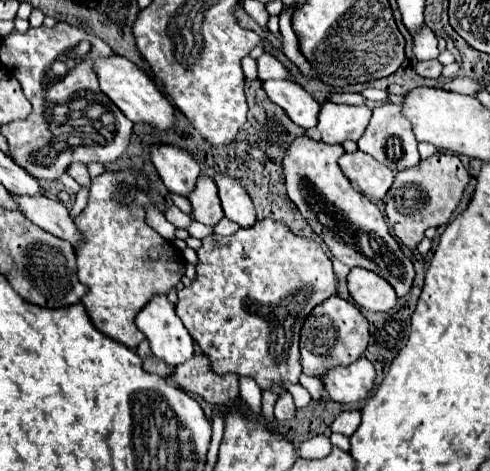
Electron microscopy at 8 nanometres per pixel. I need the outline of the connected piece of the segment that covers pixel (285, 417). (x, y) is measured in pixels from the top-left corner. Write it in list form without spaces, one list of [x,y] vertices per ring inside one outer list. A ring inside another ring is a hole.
[[[286,393],[280,397],[280,401],[276,401],[276,407],[274,407],[274,417],[278,423],[288,423],[292,417],[296,415],[296,407],[294,407],[294,401],[292,397]]]

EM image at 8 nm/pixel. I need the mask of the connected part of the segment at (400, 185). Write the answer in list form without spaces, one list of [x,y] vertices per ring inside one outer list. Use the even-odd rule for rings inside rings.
[[[434,153],[432,157],[420,161],[420,165],[396,173],[396,181],[392,183],[386,201],[386,217],[392,225],[394,235],[408,247],[416,249],[422,241],[424,231],[428,227],[446,225],[450,221],[452,211],[460,203],[462,191],[468,185],[468,171],[462,165],[460,157],[452,153]]]

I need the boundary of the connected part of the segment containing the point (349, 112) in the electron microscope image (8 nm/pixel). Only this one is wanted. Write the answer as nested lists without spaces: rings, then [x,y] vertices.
[[[326,101],[318,115],[318,131],[324,143],[358,141],[370,123],[372,111],[366,105],[336,105]]]

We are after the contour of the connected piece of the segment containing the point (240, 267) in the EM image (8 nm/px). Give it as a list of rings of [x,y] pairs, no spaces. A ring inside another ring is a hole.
[[[274,219],[256,221],[254,227],[238,229],[230,237],[212,233],[202,239],[202,247],[196,253],[200,259],[196,279],[178,293],[178,317],[218,375],[234,373],[238,377],[252,377],[260,389],[268,389],[280,397],[286,393],[284,383],[298,383],[302,373],[298,339],[304,319],[318,303],[336,295],[332,261],[316,241],[296,237],[286,225]]]

